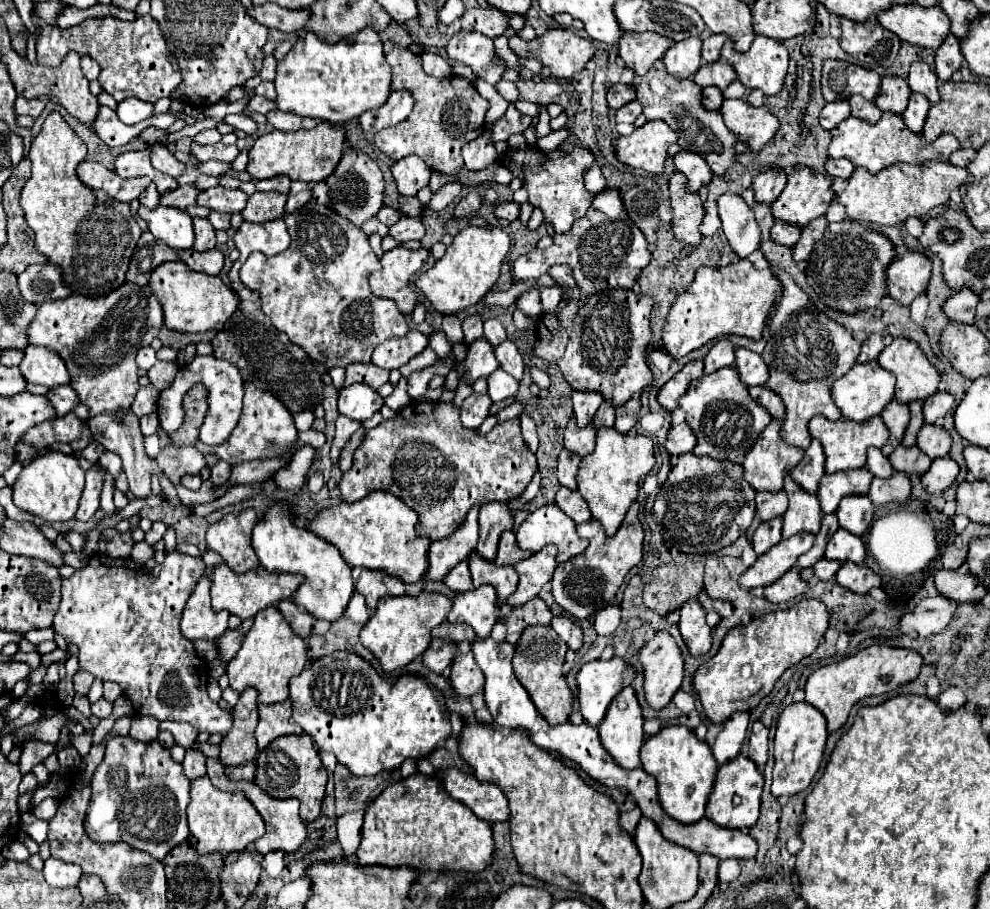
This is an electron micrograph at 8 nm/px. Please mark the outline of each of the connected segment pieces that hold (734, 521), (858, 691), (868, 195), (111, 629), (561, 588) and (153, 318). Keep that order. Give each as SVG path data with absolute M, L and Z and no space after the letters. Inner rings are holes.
M686 453L678 457L678 463L672 467L654 501L656 523L662 525L664 541L676 545L682 553L716 553L734 543L750 527L756 513L754 493L756 491L744 479L742 465Z
M870 645L852 657L846 657L838 663L830 663L830 665L816 669L808 677L806 687L804 687L806 703L814 705L826 717L828 731L832 733L846 723L848 713L856 701L870 697L870 695L882 695L882 693L894 691L898 685L916 679L920 673L920 665L922 665L922 657L920 653L912 649Z
M938 161L922 165L894 163L894 167L886 167L876 175L868 173L864 167L856 167L852 177L846 181L846 189L838 193L838 201L846 207L846 213L852 221L896 225L908 217L924 217L932 207L944 205L950 191L962 183L970 183L970 179L972 175L968 175L968 169Z
M176 551L171 552L166 555L166 559L164 559L164 563L162 563L162 571L160 571L158 579L152 579L152 572L148 571L144 565L134 563L132 559L98 559L98 561L100 561L100 563L88 563L86 567L78 569L72 577L62 579L62 601L60 601L60 607L58 607L58 611L56 611L56 615L54 615L54 625L52 625L54 631L66 639L66 643L76 643L76 645L78 645L78 649L80 649L80 653L78 653L80 667L82 667L84 671L92 673L92 675L98 677L98 679L104 679L104 681L108 679L108 681L118 683L118 685L122 687L124 695L132 701L132 707L134 707L134 711L136 711L138 715L150 715L150 717L154 717L154 719L158 719L158 721L190 723L190 725L194 725L200 733L206 731L206 733L210 733L210 735L214 735L214 733L220 733L222 737L228 735L230 727L234 725L234 715L232 715L230 711L222 709L218 703L214 703L214 701L208 697L208 693L206 693L206 683L208 683L208 673L206 673L206 671L208 671L208 665L206 665L206 661L202 661L202 659L198 661L198 659L196 659L196 651L194 651L192 643L190 643L188 639L182 639L182 633L180 633L180 615L182 615L182 609L184 609L184 605L186 605L186 601L188 601L188 597L190 597L190 593L192 593L196 581L198 581L198 579L204 575L204 571L206 571L204 561L202 561L202 559L196 559L196 557L190 557L190 555L184 555L184 553Z
M634 501L630 505L620 529L612 537L608 537L604 533L602 523L598 523L596 519L590 519L590 521L578 525L578 535L588 539L590 545L580 557L574 557L574 559L558 565L556 571L554 571L554 577L552 577L554 601L560 607L564 607L572 617L586 619L600 605L612 603L612 599L616 597L616 593L618 593L620 585L624 583L624 577L628 575L628 571L634 565L640 563L640 559L642 559L642 541L644 541L646 531L642 527L638 515L640 515L640 505L638 505L638 501Z
M126 281L118 291L86 299L84 295L70 295L66 299L46 301L38 307L30 323L28 337L32 345L54 349L70 371L70 385L80 401L90 407L90 417L104 411L116 413L120 407L128 409L138 391L138 349L150 345L164 325L162 305L150 287L140 287Z

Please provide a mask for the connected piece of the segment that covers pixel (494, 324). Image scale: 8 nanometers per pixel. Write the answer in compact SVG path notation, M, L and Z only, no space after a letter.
M490 317L490 319L484 321L484 337L496 347L506 339L506 331L504 331L504 327L502 327L502 323L498 319Z

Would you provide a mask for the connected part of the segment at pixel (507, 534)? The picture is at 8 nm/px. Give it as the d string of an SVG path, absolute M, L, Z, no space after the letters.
M504 531L498 543L498 553L496 553L496 565L514 565L526 557L530 557L532 551L522 551L516 543L516 535L514 531Z

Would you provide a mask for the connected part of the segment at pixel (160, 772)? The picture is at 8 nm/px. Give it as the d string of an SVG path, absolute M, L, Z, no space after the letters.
M128 735L110 737L106 741L104 761L98 765L90 787L92 797L84 827L94 843L126 841L134 849L146 851L162 861L170 849L190 835L186 823L190 781L182 773L182 765L172 761L170 749L158 741L140 743Z

